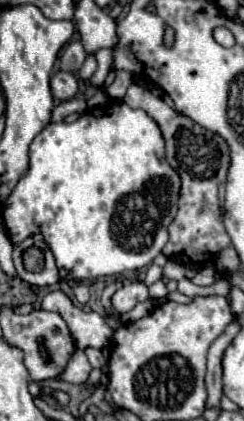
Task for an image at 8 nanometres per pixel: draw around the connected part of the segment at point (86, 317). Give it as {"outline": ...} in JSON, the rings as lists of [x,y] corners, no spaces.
{"outline":[[[49,291],[43,301],[41,307],[47,311],[57,311],[63,321],[67,323],[71,337],[75,341],[75,345],[79,349],[103,349],[109,345],[111,337],[113,337],[113,329],[109,327],[107,319],[95,311],[81,311],[77,309],[69,297],[63,291]]]}

